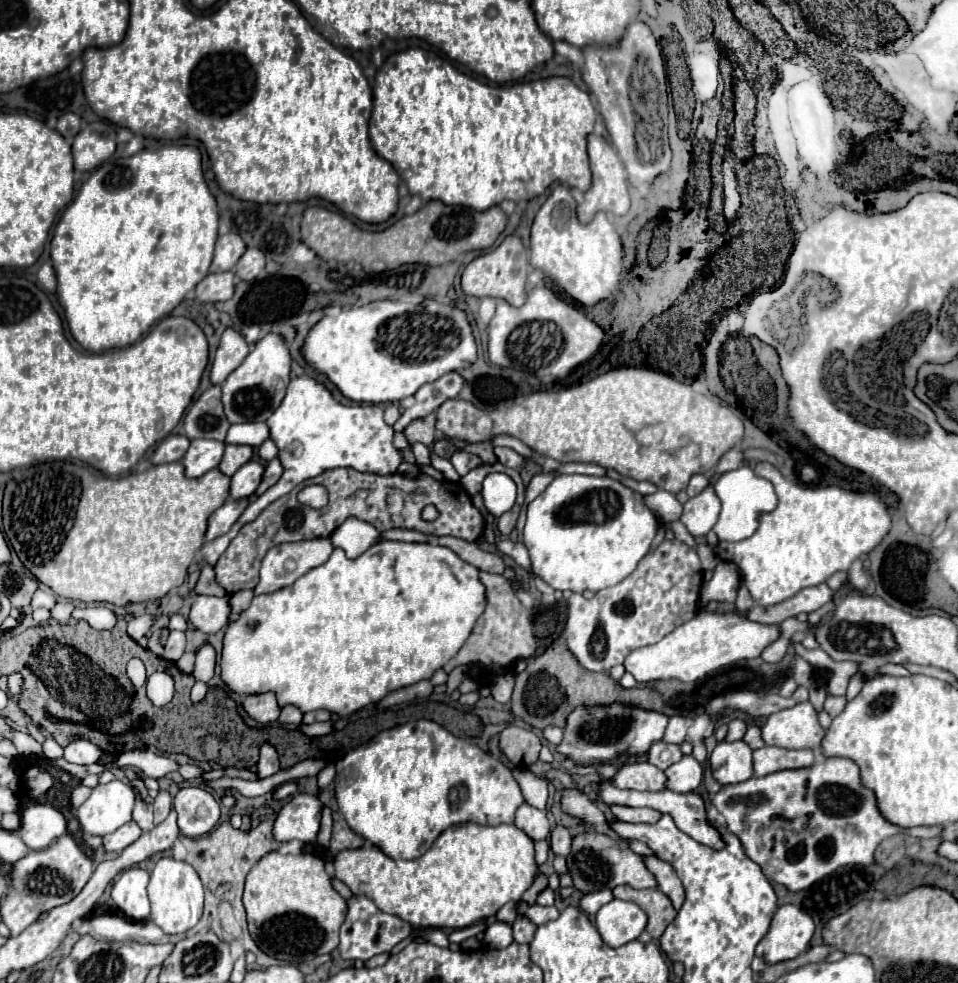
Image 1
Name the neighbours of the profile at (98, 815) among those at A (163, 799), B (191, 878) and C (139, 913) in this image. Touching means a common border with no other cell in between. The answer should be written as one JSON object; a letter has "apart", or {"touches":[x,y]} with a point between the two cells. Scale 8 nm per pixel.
{"A":"apart","B":"apart","C":"apart"}

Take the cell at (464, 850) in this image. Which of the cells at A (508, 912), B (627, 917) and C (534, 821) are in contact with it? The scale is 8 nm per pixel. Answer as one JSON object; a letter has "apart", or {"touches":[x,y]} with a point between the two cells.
{"A":{"touches":[505,904]},"B":"apart","C":{"touches":[524,832]}}

